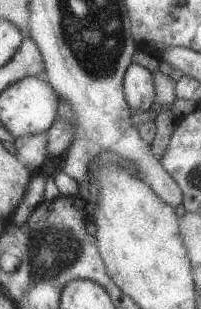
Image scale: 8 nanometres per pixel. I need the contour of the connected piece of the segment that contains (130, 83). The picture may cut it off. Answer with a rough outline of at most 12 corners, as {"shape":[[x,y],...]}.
{"shape":[[131,63],[123,75],[124,99],[131,112],[149,111],[151,75]]}

